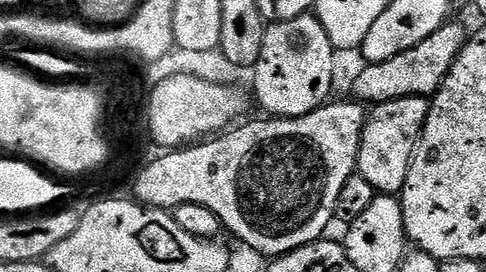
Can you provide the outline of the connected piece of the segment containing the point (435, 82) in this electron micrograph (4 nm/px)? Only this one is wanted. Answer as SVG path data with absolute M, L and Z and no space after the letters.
M449 22L434 30L430 38L418 42L418 46L402 50L402 54L397 54L395 58L386 58L386 62L377 64L365 63L364 69L357 74L356 81L352 84L351 95L365 106L375 106L382 102L411 96L431 98L442 86L446 74L450 74L450 66L454 66L468 37L469 33L464 32L462 25Z

